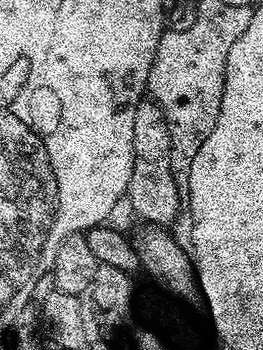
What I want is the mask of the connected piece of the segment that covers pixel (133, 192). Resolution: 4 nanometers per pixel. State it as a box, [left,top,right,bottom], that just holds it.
[126,98,182,226]

